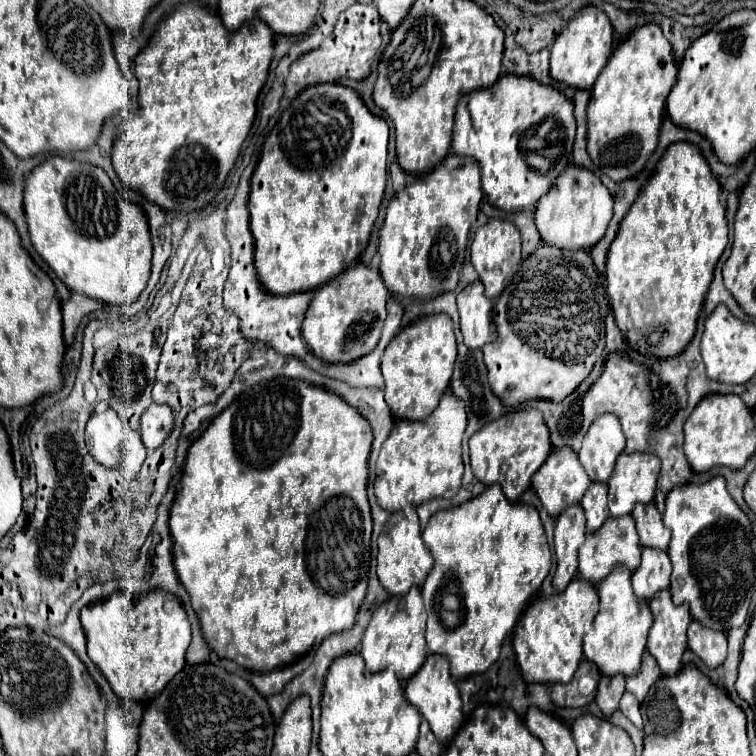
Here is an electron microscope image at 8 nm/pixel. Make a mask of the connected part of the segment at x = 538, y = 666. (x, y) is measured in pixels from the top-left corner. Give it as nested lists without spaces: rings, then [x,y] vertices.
[[[573,579],[563,593],[537,597],[521,613],[513,627],[513,649],[525,681],[531,683],[567,683],[575,675],[583,657],[583,635],[599,611],[597,589],[589,583]]]

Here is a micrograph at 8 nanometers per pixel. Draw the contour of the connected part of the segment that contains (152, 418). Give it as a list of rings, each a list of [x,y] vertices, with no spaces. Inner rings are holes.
[[[153,403],[139,421],[139,431],[141,431],[141,441],[151,455],[171,433],[173,429],[173,413],[167,405],[157,405]]]

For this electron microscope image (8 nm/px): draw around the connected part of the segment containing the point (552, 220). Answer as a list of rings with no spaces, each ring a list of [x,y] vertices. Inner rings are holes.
[[[569,165],[551,185],[535,209],[537,231],[547,245],[561,249],[591,249],[607,231],[607,225],[613,217],[613,197],[599,181],[595,173],[585,167]]]

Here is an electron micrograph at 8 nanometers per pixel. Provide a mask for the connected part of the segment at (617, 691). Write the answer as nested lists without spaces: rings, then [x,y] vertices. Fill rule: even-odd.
[[[601,675],[599,689],[595,695],[595,703],[605,715],[611,715],[619,709],[619,699],[625,693],[625,675]]]

